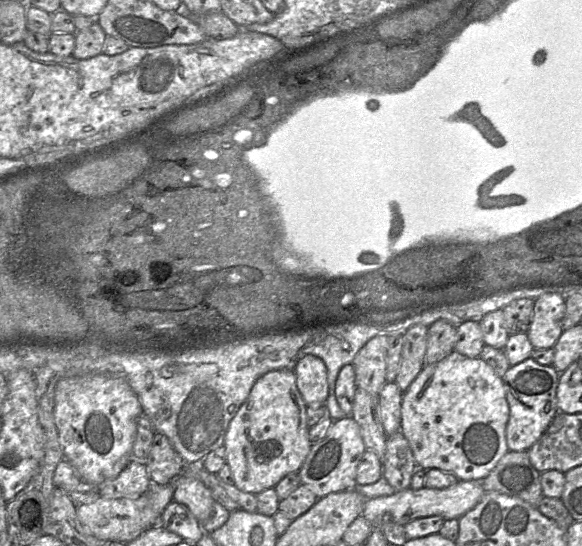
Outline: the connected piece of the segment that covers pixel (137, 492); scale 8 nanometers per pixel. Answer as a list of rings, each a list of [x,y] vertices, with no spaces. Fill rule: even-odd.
[[[132,459],[114,479],[98,486],[100,497],[106,499],[137,498],[148,492],[151,480],[147,465]]]

